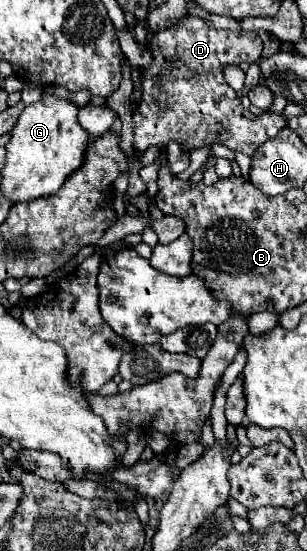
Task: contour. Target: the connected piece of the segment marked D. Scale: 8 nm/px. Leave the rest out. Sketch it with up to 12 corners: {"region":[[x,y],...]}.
{"region":[[186,16],[148,42],[134,148],[224,144],[252,156],[288,120],[254,116],[226,64],[256,32]]}

